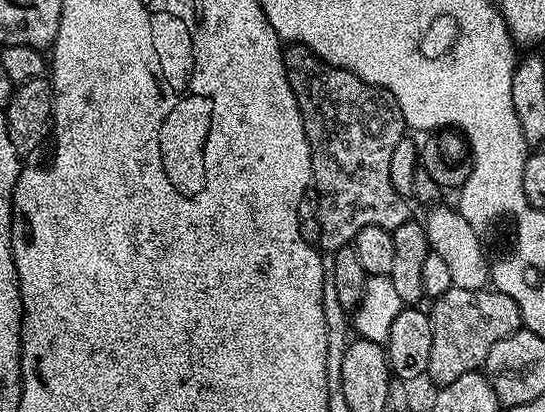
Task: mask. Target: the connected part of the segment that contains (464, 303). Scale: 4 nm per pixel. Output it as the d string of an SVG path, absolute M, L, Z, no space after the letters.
M453 285L446 292L442 292L442 296L435 298L431 305L434 345L430 348L426 378L436 388L454 384L458 376L479 371L486 356L490 356L490 348L494 348L498 340L508 338L522 326L518 304L514 304L510 296L495 288L471 290Z

